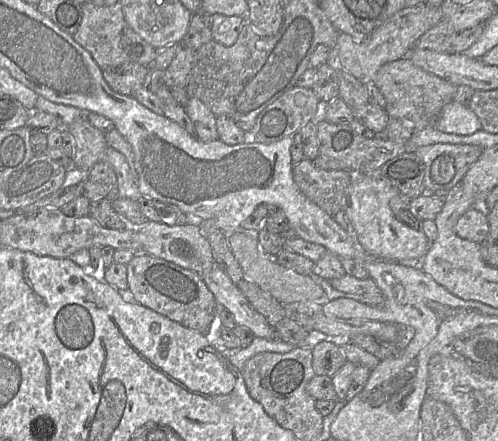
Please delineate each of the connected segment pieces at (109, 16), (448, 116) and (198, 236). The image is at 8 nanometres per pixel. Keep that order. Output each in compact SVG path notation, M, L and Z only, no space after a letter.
M91 1L82 7L82 20L74 35L75 42L88 51L101 70L113 68L129 61L121 46L122 32L127 26L119 3L111 6L98 6Z
M454 100L441 110L432 126L442 132L457 135L471 135L482 129L477 115L468 106Z
M147 220L135 228L138 230L144 253L173 262L182 268L194 271L200 277L202 272L208 272L215 262L208 240L195 223L169 226Z

